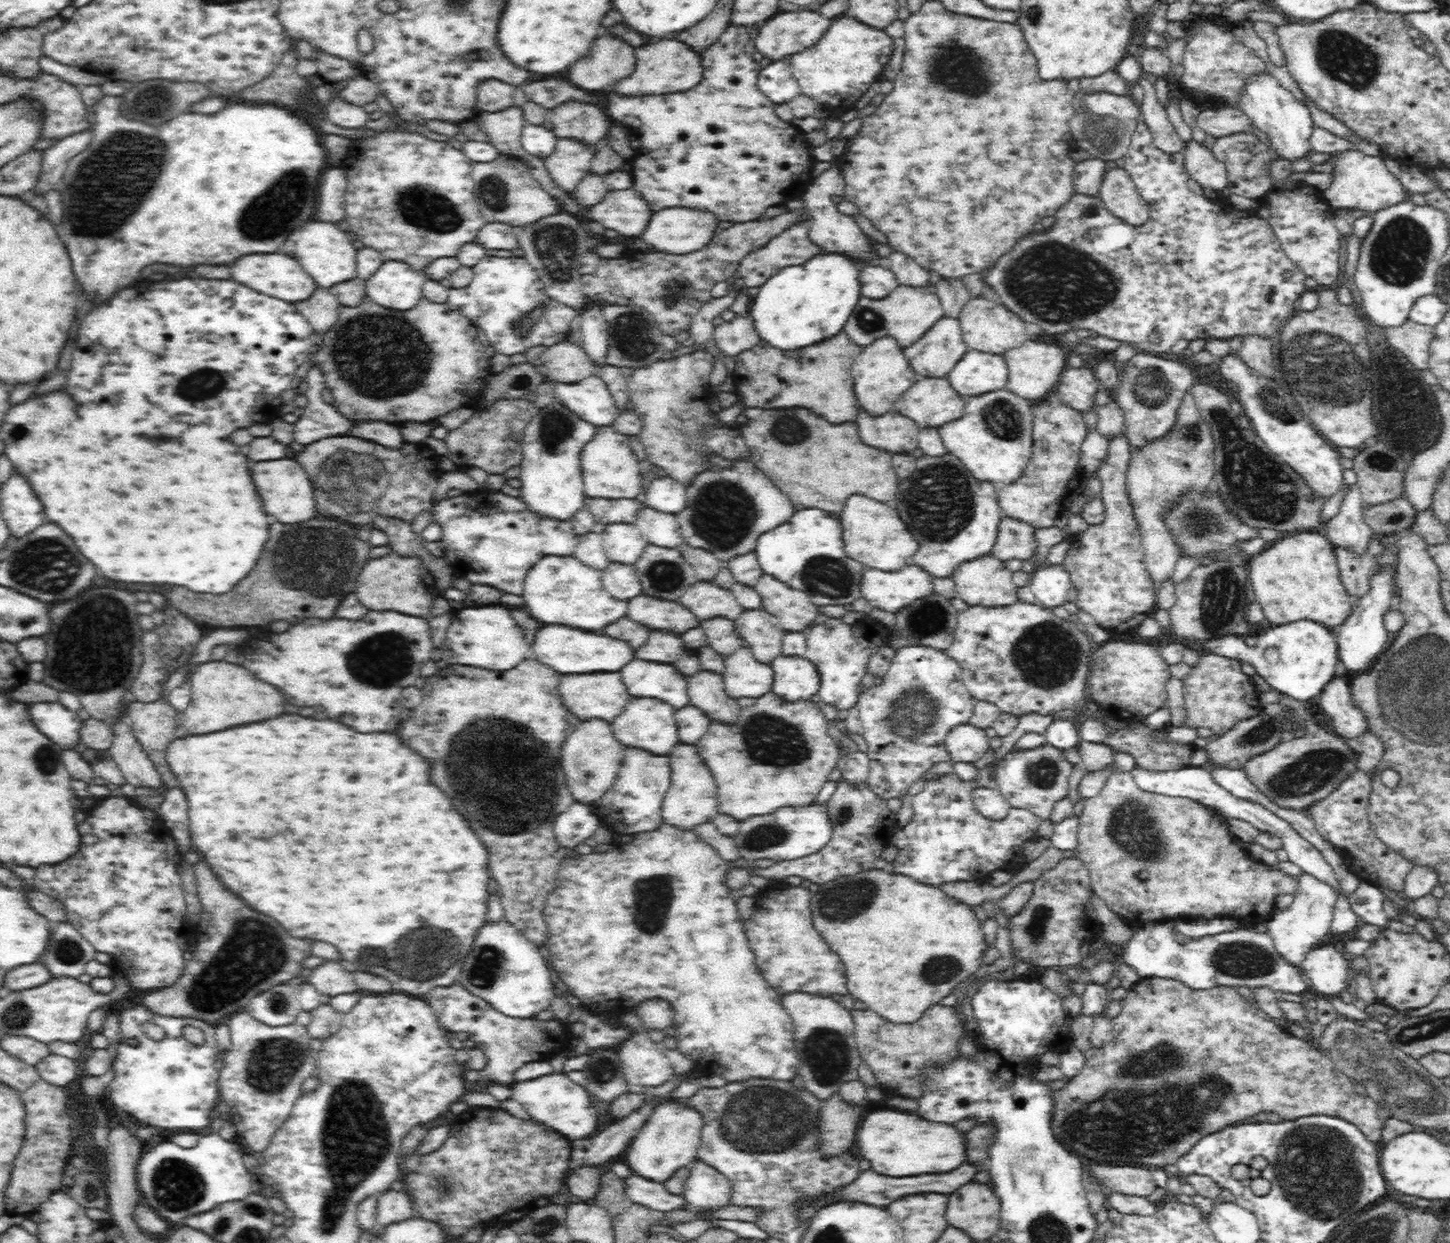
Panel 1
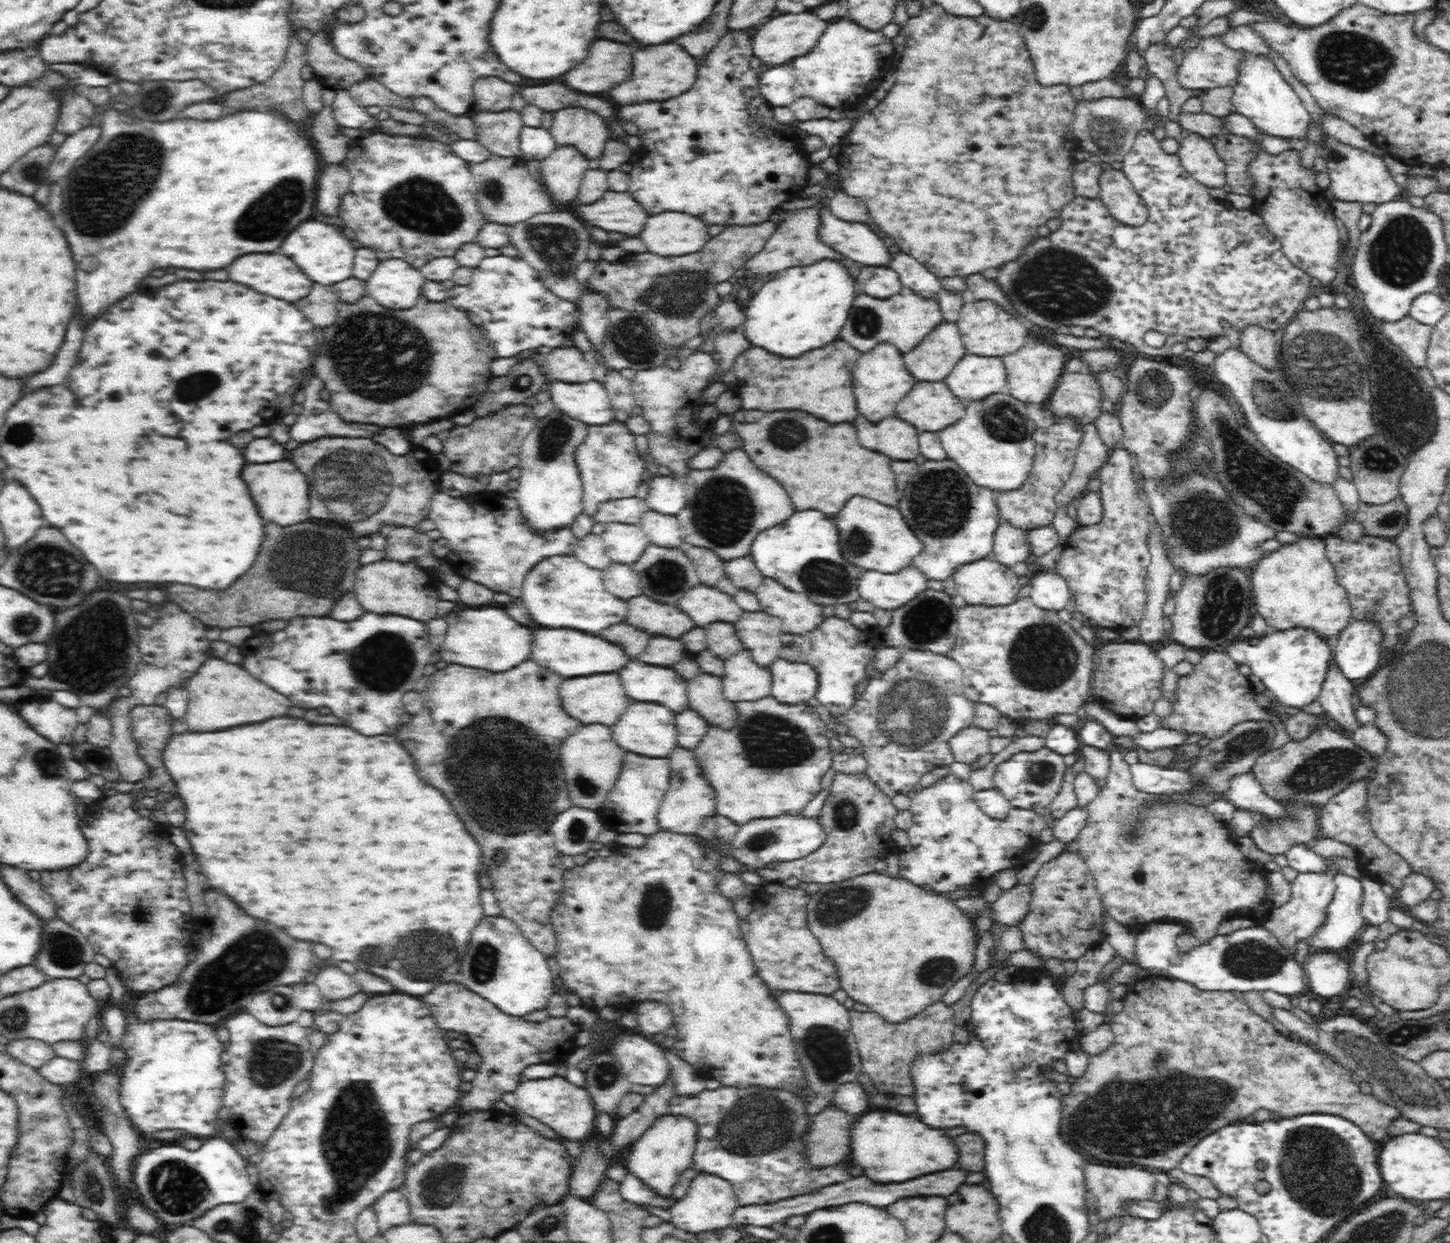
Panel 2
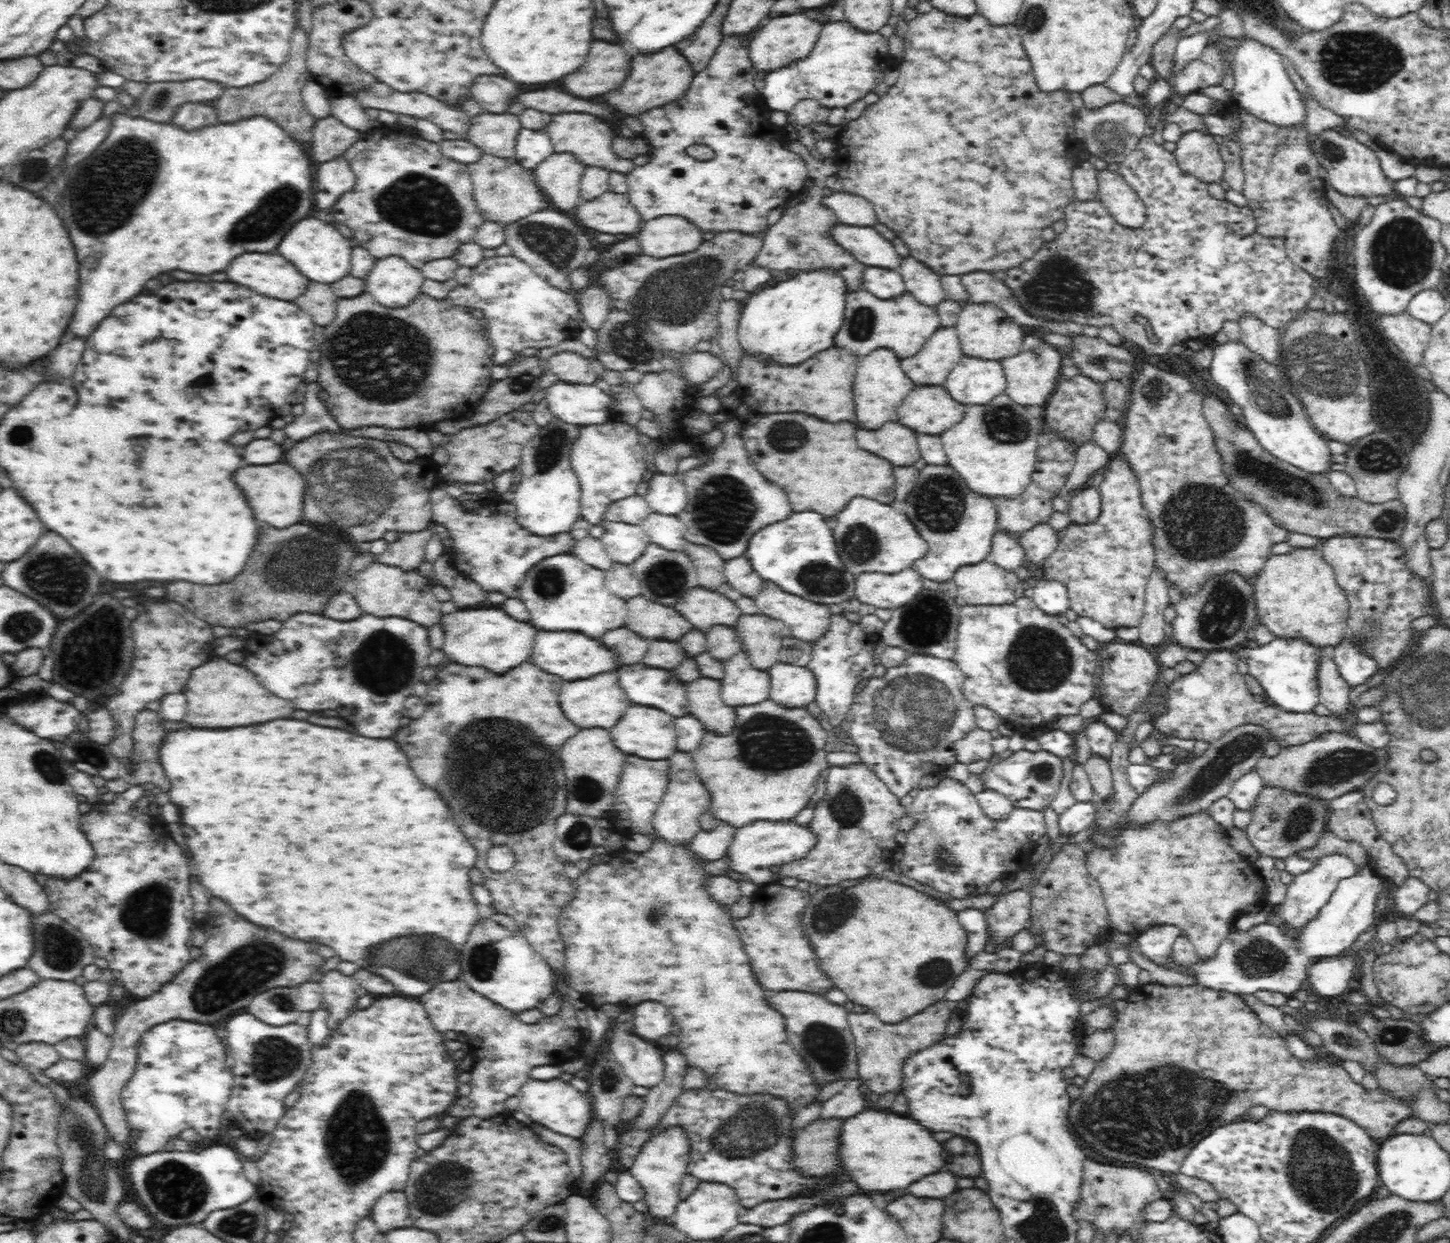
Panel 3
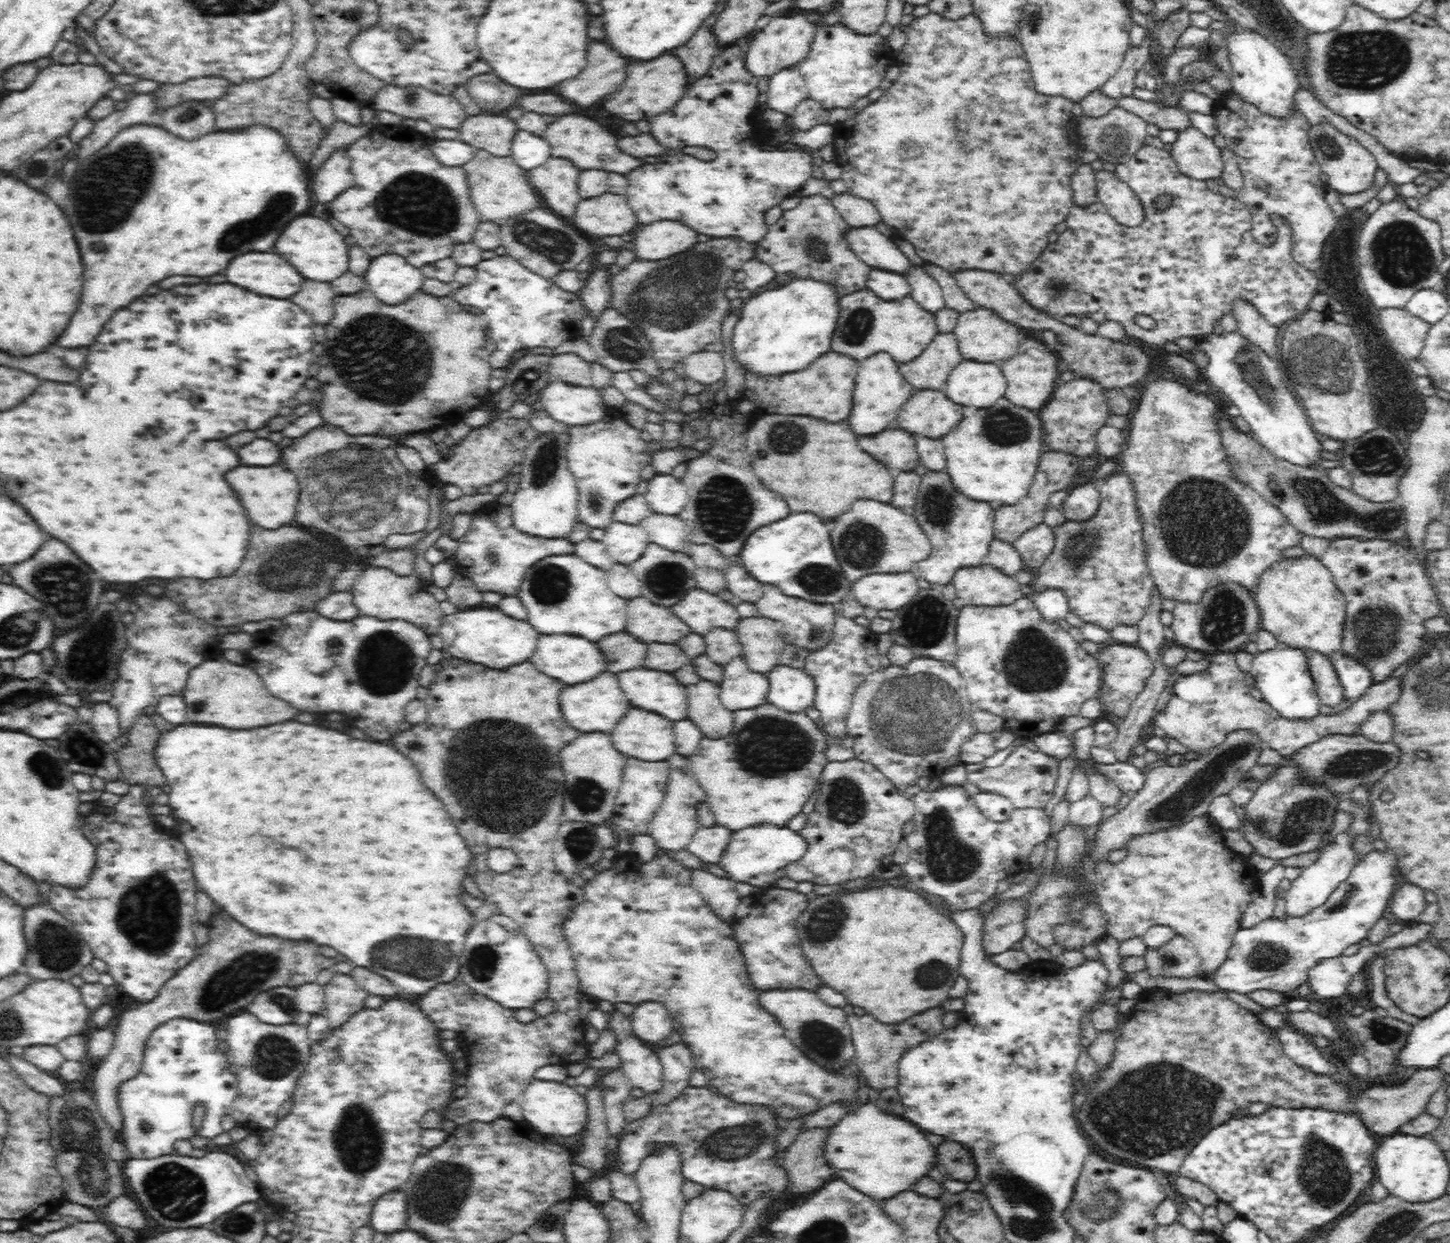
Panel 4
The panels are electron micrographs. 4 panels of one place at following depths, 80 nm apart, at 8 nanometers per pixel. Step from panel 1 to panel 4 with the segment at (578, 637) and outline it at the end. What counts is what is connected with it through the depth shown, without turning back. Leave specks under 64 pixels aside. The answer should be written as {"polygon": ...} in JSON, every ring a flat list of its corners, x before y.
{"polygon":[[542,636,538,642,538,648,534,652,534,656,530,658,530,662,546,676,560,680,562,684,580,684,580,682,588,682,594,676,598,676,600,672,606,670,606,662,604,656,600,654,600,650,596,648,596,644,586,642,582,638,566,638,566,636]]}

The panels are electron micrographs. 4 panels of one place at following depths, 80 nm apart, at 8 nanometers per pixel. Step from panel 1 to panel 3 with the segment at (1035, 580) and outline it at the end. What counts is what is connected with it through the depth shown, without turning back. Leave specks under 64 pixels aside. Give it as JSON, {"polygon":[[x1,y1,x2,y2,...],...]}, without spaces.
{"polygon":[[1042,582,1030,592,1034,605,1047,616,1059,617,1069,609,1067,589,1058,582]]}

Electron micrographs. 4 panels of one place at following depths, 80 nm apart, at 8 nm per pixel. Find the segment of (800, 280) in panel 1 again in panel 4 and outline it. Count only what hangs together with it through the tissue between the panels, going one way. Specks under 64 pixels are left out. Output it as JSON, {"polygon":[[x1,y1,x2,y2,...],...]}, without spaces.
{"polygon":[[812,280,794,281,744,301,727,350,745,378,800,372,830,351,838,316,838,298,830,285]]}

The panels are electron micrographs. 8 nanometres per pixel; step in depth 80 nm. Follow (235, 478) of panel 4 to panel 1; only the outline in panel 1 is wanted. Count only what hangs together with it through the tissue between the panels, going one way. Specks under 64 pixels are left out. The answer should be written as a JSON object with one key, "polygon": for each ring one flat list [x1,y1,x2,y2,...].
{"polygon":[[270,460,270,462,254,462,250,466,252,484,258,490,260,502,268,516,274,516,282,524,298,524,314,518,314,498,310,490,310,480,302,466,294,460]]}

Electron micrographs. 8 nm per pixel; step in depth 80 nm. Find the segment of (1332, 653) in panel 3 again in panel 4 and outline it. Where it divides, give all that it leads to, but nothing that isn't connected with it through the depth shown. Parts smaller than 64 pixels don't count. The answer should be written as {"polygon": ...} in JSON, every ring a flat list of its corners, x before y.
{"polygon":[[1340,653,1334,654,1329,660,1335,666,1338,681,1342,685,1342,700,1354,704,1367,695,1373,680,1370,671,1364,665]]}

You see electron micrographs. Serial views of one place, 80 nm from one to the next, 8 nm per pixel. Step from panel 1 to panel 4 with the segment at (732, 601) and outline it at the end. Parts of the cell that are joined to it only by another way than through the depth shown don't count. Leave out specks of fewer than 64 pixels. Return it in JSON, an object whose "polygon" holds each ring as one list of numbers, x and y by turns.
{"polygon":[[690,590,678,604,672,606,672,612,696,634,706,634,712,628,734,630,740,620,734,606,702,590]]}

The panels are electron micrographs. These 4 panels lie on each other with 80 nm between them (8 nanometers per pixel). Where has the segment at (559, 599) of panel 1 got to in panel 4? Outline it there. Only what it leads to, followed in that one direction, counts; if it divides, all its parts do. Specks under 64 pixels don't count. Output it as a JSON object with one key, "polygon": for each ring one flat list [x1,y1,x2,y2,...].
{"polygon":[[574,554,542,558,530,566,518,597,528,612,528,622,540,634,570,634,598,642,626,630,626,600,612,594,607,572]]}

